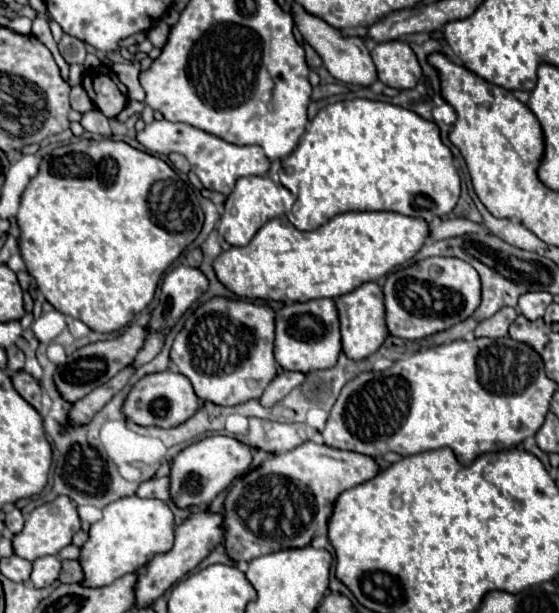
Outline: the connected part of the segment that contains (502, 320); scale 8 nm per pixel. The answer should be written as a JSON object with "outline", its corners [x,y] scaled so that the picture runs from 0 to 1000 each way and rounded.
{"outline":[[[896,502],[886,515],[857,525],[857,532],[850,535],[850,548],[853,551],[900,551],[911,542],[911,532],[918,529],[918,522],[925,519],[925,506],[921,502]]]}

